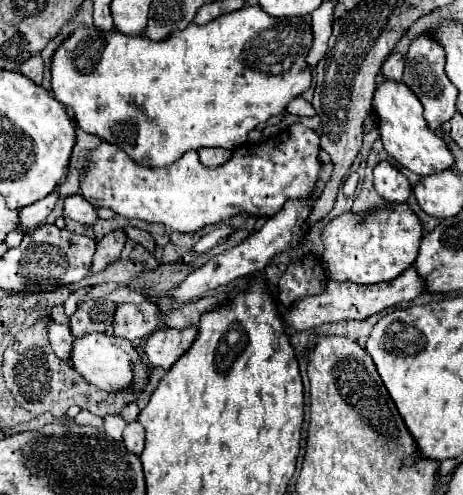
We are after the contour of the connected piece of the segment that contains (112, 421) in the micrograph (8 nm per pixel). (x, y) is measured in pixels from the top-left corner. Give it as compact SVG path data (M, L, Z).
M108 416L104 418L104 432L114 438L114 440L122 440L122 432L126 428L126 422L122 416Z

